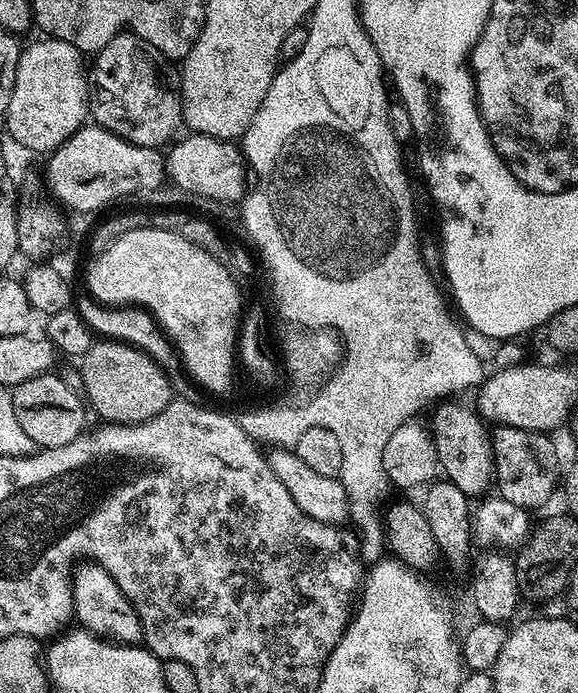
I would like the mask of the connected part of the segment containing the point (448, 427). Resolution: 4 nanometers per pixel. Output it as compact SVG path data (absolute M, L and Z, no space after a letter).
M448 398L435 405L437 408L432 412L430 431L436 447L436 459L443 475L450 482L454 482L454 486L458 486L462 494L476 498L484 494L479 492L491 489L494 484L492 441L489 429L475 407L468 405L467 408L458 401L456 398Z

